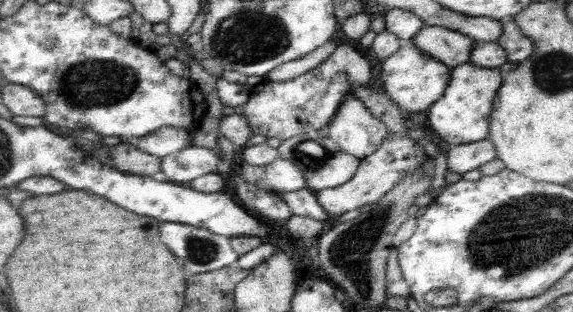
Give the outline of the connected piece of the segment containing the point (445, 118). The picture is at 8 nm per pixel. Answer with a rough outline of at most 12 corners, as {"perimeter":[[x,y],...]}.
{"perimeter":[[452,67],[426,111],[444,146],[488,138],[504,74]]}

